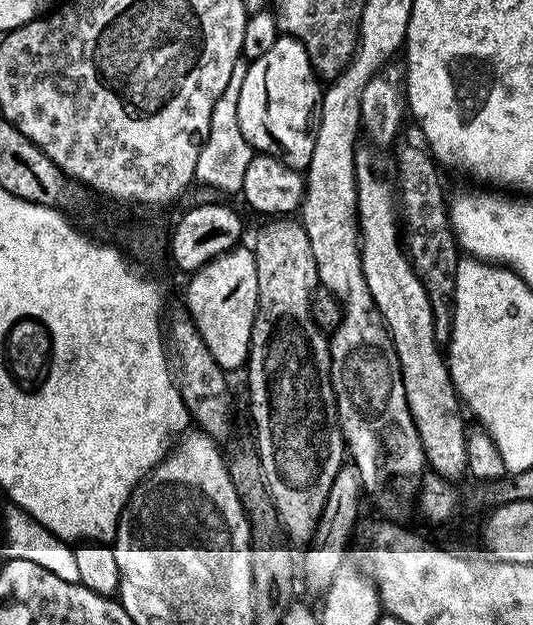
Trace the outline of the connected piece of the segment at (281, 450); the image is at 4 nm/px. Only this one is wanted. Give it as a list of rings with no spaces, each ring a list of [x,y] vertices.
[[[272,219],[269,225],[264,225],[256,233],[256,245],[251,246],[254,255],[254,263],[258,271],[258,307],[254,315],[254,327],[252,328],[252,344],[248,346],[248,359],[246,370],[248,369],[248,405],[252,408],[252,421],[256,424],[256,442],[254,448],[260,454],[260,466],[264,482],[268,488],[270,499],[278,513],[280,528],[286,534],[287,540],[292,543],[296,541],[313,540],[313,533],[316,525],[323,515],[324,504],[327,496],[330,495],[330,487],[333,486],[334,477],[338,473],[340,466],[346,461],[346,442],[344,432],[340,429],[340,420],[336,414],[336,396],[332,386],[332,376],[330,375],[330,351],[328,350],[329,338],[325,330],[316,326],[316,321],[312,317],[312,298],[318,288],[318,278],[316,275],[316,264],[314,263],[314,251],[310,247],[310,239],[306,235],[304,226],[296,219]]]

